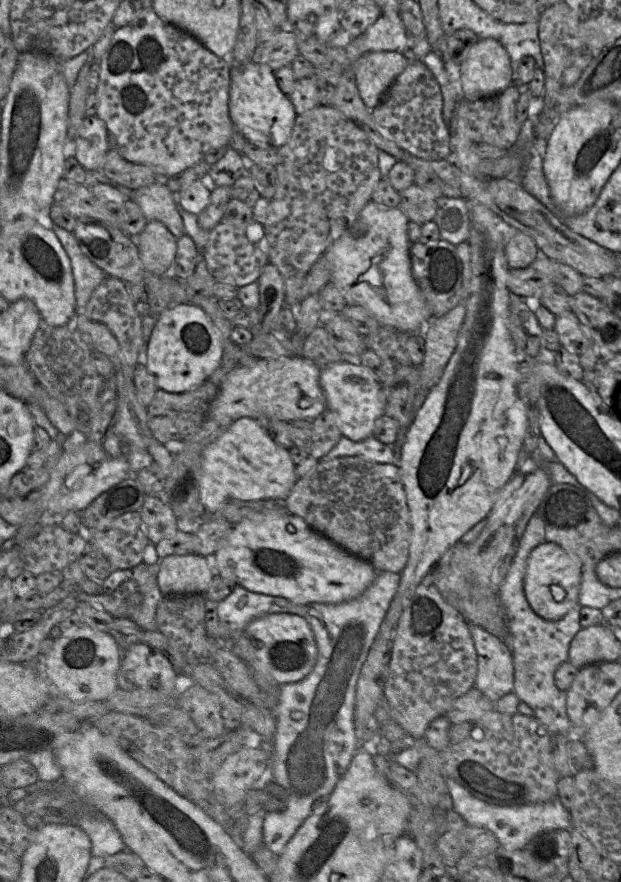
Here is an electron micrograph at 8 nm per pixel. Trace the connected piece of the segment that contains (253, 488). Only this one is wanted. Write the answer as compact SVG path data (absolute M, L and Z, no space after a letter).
M242 417L202 452L200 501L207 513L213 513L233 501L285 499L297 479L289 449L274 443L260 421Z

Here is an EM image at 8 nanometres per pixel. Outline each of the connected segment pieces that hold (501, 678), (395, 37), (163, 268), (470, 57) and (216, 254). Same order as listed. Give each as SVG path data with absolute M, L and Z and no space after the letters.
M468 623L477 656L475 687L494 704L513 691L514 665L504 641L480 626Z
M381 14L360 37L363 37L362 55L378 51L398 51L401 53L407 32L400 16Z
M148 221L137 238L134 238L145 269L155 275L171 273L178 239L162 222Z
M480 39L459 66L463 99L493 97L512 84L510 57L496 39Z
M221 221L208 233L208 241L201 251L207 269L216 280L241 288L257 282L264 267L269 263L268 243L264 227L257 221L248 224L232 224Z

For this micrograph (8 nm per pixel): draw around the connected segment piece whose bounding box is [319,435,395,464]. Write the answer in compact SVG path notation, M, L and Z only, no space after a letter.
M373 435L363 441L352 441L342 436L330 452L321 457L319 461L326 462L344 456L358 456L376 463L395 463L393 447L380 442Z

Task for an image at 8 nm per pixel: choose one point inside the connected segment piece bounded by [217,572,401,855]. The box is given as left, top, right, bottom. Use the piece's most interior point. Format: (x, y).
(315, 741)

